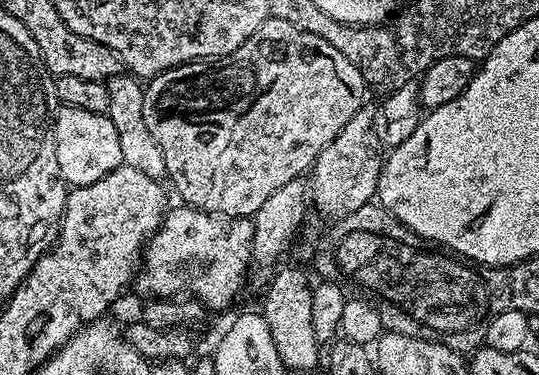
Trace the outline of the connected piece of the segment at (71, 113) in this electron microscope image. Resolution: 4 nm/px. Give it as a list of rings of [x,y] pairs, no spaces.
[[[61,105],[52,118],[53,138],[55,139],[55,159],[59,159],[59,171],[65,184],[70,187],[95,183],[95,179],[103,179],[111,171],[123,164],[123,147],[119,145],[119,131],[115,131],[115,123],[104,113],[83,111],[83,107]]]

